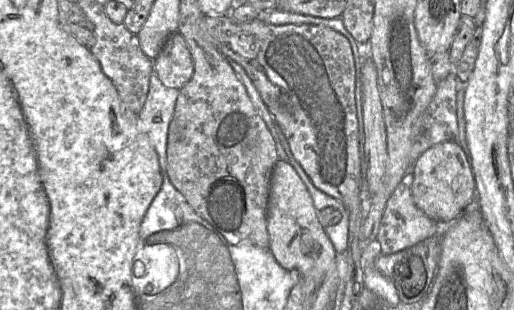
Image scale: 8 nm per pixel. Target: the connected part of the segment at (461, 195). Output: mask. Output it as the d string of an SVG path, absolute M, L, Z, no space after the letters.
M443 142L427 149L415 160L408 174L412 177L411 192L415 204L440 224L453 223L476 199L476 184L468 156L455 142Z

